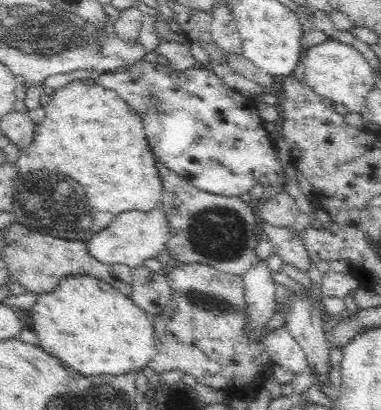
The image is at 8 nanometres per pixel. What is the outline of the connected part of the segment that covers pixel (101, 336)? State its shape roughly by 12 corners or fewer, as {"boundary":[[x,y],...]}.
{"boundary":[[62,277],[29,308],[38,345],[85,377],[142,371],[153,315]]}

